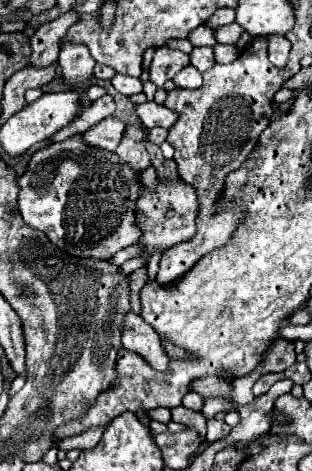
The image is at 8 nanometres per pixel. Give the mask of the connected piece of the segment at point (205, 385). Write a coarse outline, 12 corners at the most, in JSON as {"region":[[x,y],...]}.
{"region":[[206,375],[192,383],[202,397],[228,399],[232,383]]}

